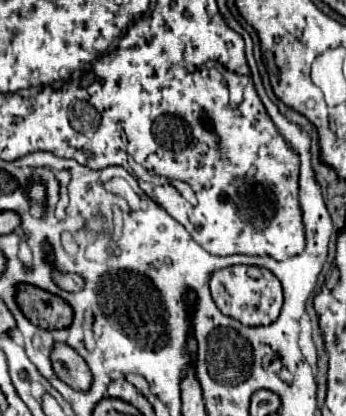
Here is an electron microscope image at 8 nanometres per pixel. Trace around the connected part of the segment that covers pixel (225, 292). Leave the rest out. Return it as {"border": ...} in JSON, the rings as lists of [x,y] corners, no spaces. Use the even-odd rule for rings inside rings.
{"border":[[[228,266],[212,274],[210,292],[222,314],[232,316],[244,326],[266,326],[272,324],[282,308],[282,286],[280,280],[266,268],[260,266]]]}

